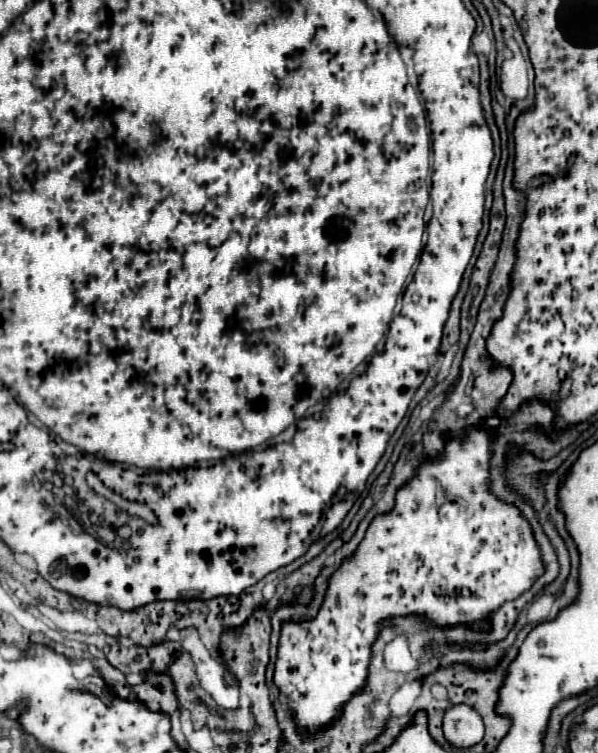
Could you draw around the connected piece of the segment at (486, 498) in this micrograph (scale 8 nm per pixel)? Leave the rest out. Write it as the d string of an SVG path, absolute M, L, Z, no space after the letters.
M484 424L470 426L462 438L448 438L438 456L424 458L418 466L418 474L396 490L394 508L370 522L356 552L344 558L340 568L330 576L316 618L282 622L274 684L280 694L290 698L296 730L302 734L316 734L342 716L346 702L366 684L372 644L380 634L382 622L398 616L422 616L438 628L464 624L484 630L492 612L530 590L546 572L538 542L532 530L528 530L528 522L520 518L522 512L490 492L494 440L496 434L484 428Z

